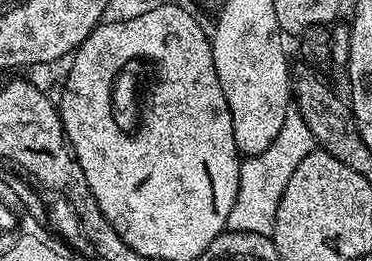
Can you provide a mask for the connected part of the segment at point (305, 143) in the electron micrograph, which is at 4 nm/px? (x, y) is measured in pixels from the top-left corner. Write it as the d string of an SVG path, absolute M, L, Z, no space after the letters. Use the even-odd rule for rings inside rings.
M297 112L287 114L276 140L272 140L272 144L268 144L264 152L249 155L242 162L237 198L229 212L227 229L256 232L257 235L271 237L275 228L276 208L288 186L289 177L296 172L300 160L304 160L304 156L308 156L315 148L312 128L308 128L302 115Z

